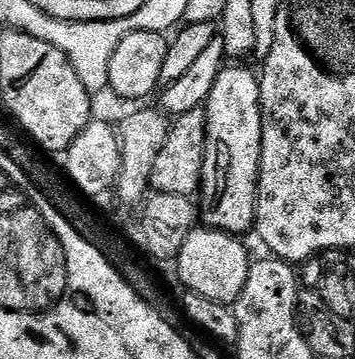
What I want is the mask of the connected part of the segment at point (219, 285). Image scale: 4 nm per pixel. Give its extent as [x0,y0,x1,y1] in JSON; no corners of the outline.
[173,225,253,305]

